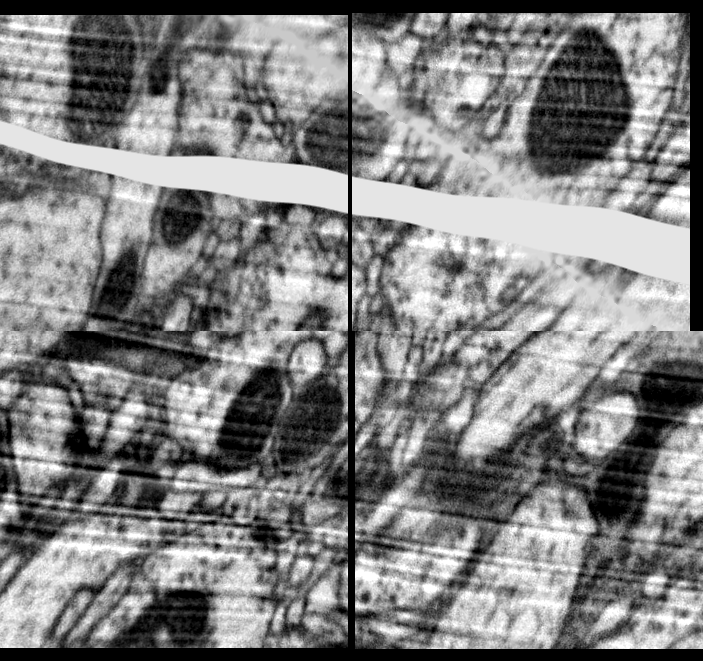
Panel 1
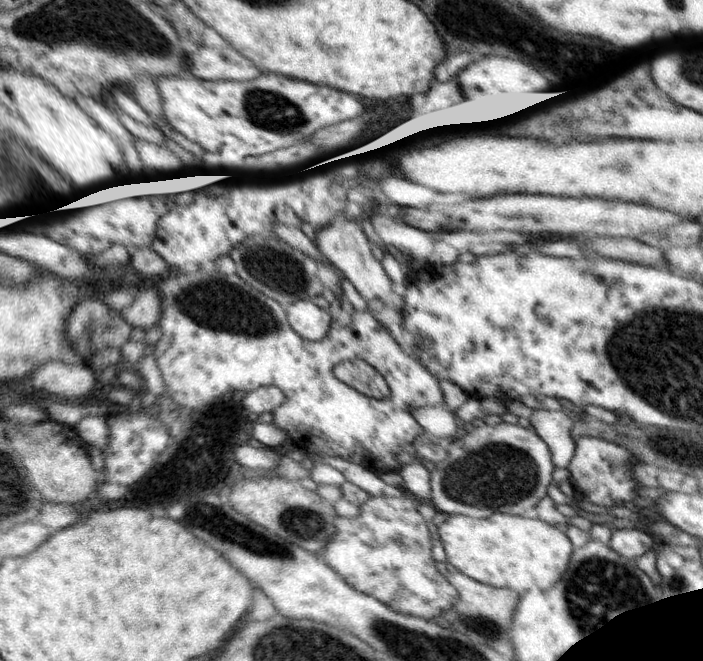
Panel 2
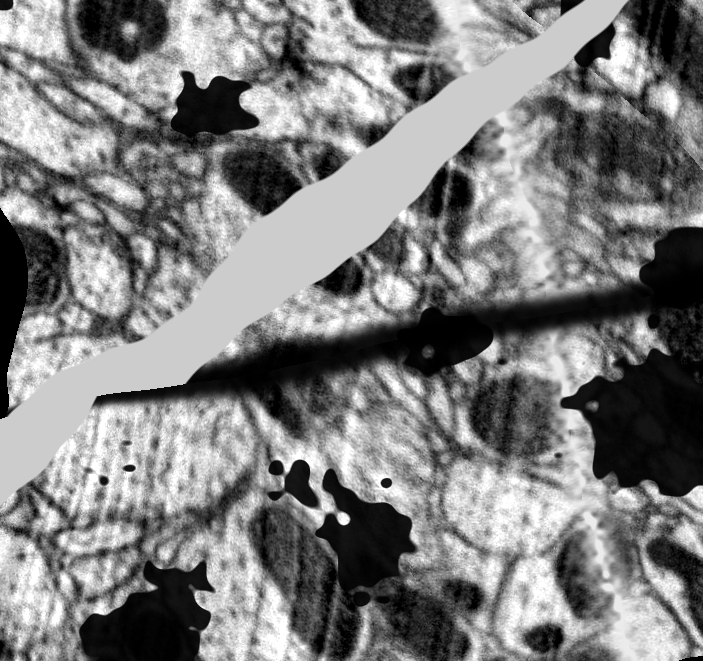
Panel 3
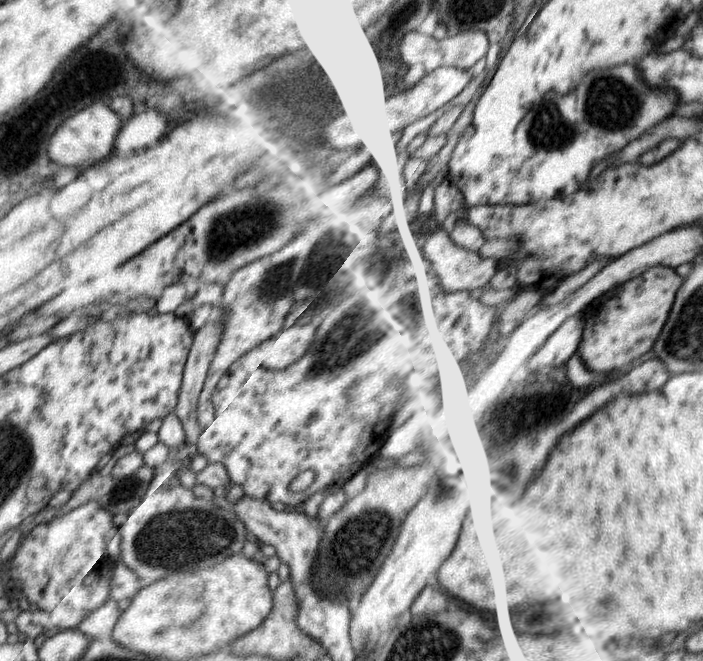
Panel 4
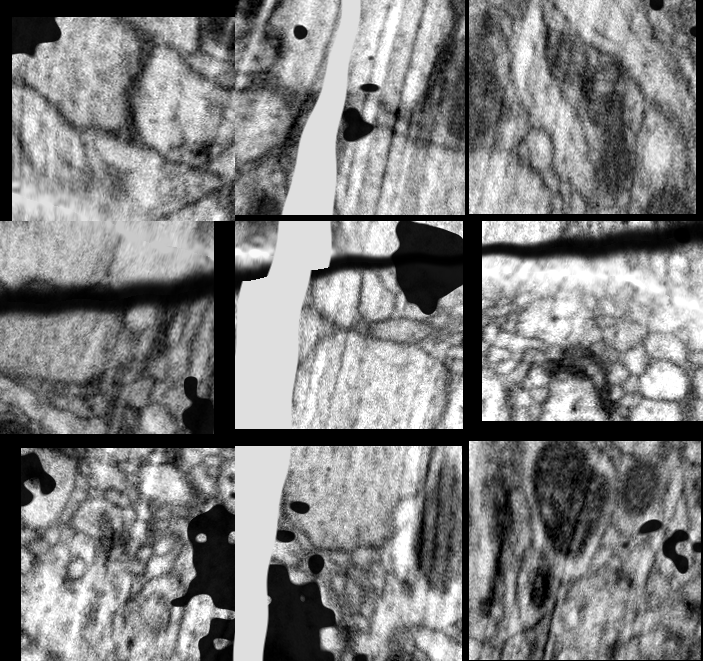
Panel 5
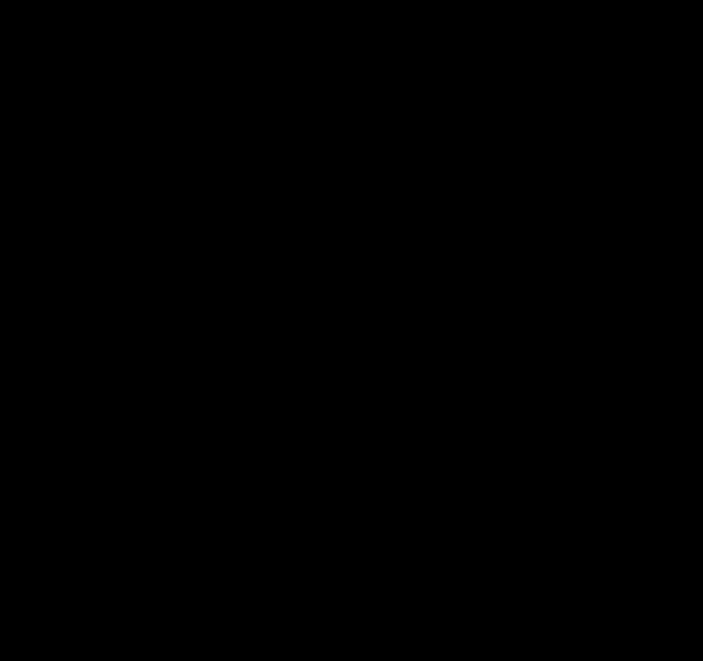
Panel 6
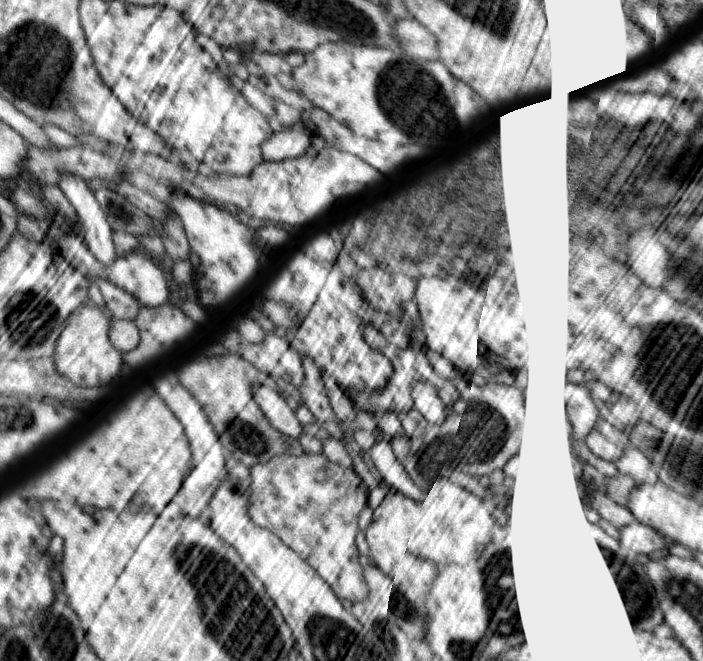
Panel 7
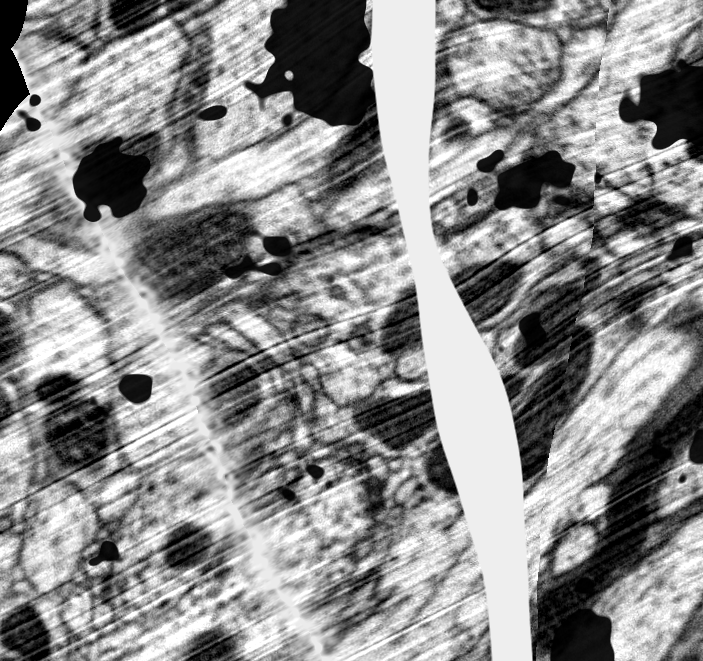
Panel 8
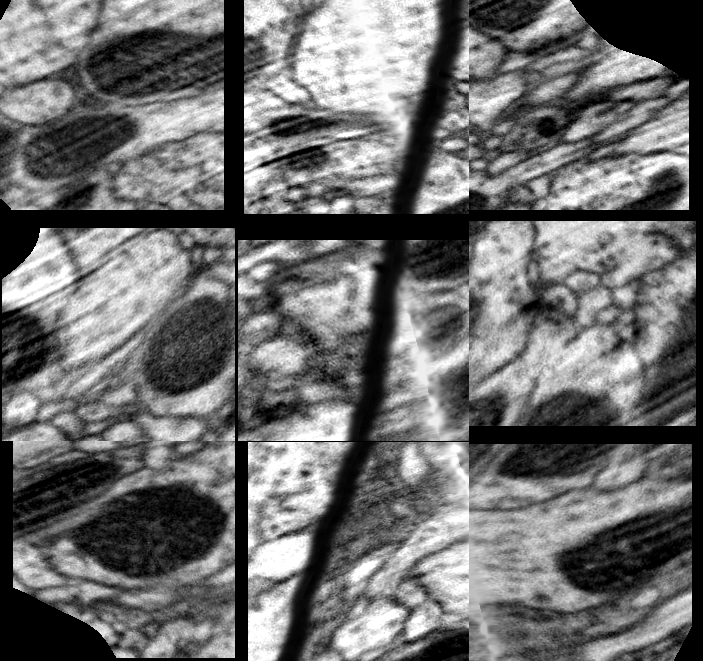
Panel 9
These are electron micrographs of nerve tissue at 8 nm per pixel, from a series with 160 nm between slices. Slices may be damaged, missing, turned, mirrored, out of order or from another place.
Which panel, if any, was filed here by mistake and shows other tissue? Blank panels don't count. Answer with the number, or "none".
5

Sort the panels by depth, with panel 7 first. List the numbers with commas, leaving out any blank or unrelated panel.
7, 9, 3, 2, 1, 4, 8

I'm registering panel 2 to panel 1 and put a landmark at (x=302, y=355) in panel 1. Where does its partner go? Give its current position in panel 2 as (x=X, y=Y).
(x=318, y=334)

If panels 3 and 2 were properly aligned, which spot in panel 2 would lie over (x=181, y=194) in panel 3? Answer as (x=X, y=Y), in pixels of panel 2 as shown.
(x=130, y=348)

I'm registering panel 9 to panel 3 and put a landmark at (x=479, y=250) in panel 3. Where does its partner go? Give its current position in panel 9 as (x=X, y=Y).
(x=381, y=434)

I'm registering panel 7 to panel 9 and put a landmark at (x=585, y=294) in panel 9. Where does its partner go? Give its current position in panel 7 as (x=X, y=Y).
(x=279, y=106)

